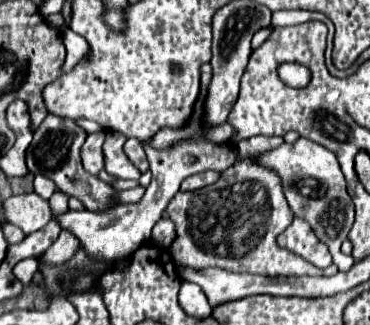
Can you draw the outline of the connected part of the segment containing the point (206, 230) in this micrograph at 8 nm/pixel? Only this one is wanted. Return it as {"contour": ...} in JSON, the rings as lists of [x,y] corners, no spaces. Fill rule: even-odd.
{"contour":[[[248,137],[238,143],[242,159],[222,171],[218,183],[202,187],[190,193],[174,195],[166,209],[166,215],[176,225],[176,239],[172,243],[172,259],[180,265],[194,269],[222,267],[236,273],[258,273],[270,277],[294,277],[294,275],[336,275],[338,267],[332,263],[326,269],[318,269],[306,259],[278,247],[276,237],[286,229],[294,213],[286,203],[278,175],[266,167],[252,163],[252,157],[274,149],[282,143],[282,137]],[[254,229],[254,237],[248,233]]]}

